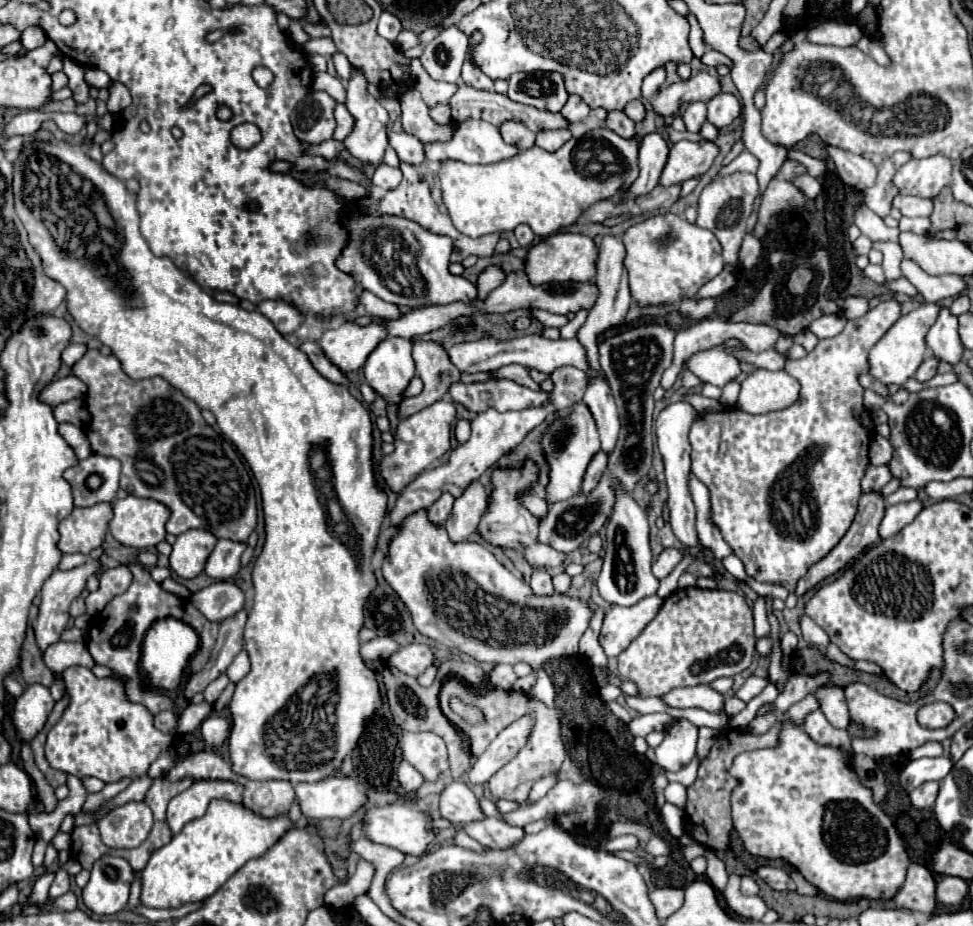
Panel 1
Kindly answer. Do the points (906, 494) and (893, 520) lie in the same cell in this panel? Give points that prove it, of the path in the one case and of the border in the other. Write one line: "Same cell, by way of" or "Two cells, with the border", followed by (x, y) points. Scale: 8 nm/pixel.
Two cells, with the border (887, 504), (895, 505), (905, 502), (912, 502), (913, 500), (918, 499)

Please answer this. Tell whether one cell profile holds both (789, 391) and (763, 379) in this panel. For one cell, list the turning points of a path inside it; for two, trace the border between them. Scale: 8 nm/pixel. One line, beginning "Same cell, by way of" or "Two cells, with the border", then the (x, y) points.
Same cell, by way of (779, 379)

